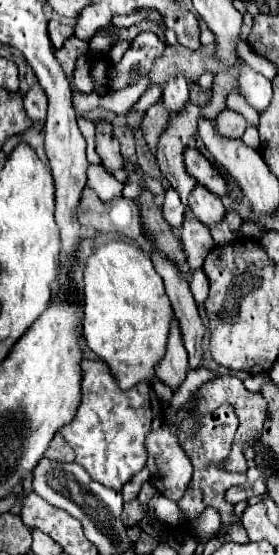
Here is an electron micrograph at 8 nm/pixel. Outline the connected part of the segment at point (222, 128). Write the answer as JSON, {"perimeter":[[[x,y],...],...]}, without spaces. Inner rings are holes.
{"perimeter":[[[222,110],[216,120],[216,132],[220,136],[226,136],[226,138],[242,138],[244,130],[246,130],[246,120],[242,114],[238,112],[232,112],[232,110]]]}

